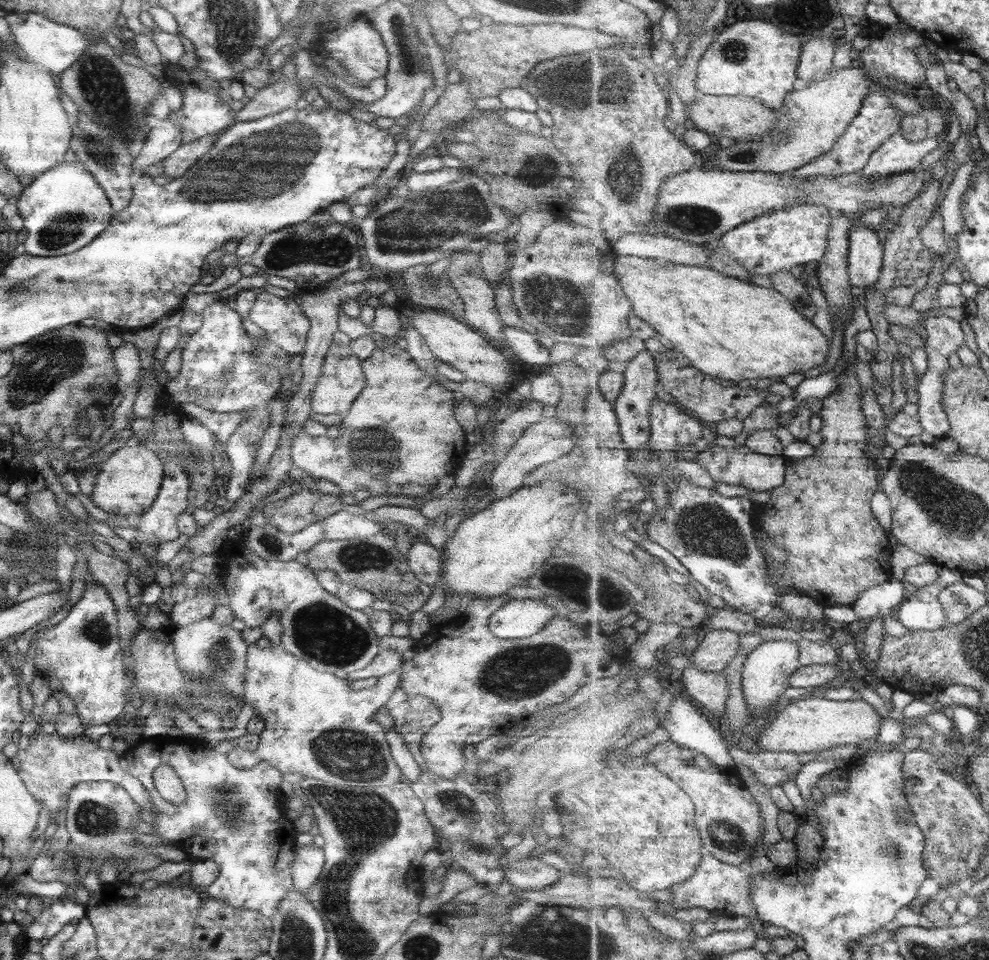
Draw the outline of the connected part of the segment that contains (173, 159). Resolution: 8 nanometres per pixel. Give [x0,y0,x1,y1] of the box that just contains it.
[161,132,219,181]

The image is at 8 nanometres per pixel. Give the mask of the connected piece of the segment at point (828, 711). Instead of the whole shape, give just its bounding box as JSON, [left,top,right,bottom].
[757,695,881,754]

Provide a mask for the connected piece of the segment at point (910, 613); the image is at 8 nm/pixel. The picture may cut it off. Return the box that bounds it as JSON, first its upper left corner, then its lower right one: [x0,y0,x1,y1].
[895,567,963,631]

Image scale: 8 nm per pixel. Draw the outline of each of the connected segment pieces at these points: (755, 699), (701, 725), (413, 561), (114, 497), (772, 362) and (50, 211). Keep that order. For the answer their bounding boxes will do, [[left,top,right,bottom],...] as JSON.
[[742,640,805,716],[662,696,736,768],[406,537,440,587],[90,444,163,516],[614,255,830,380],[15,160,113,257]]

